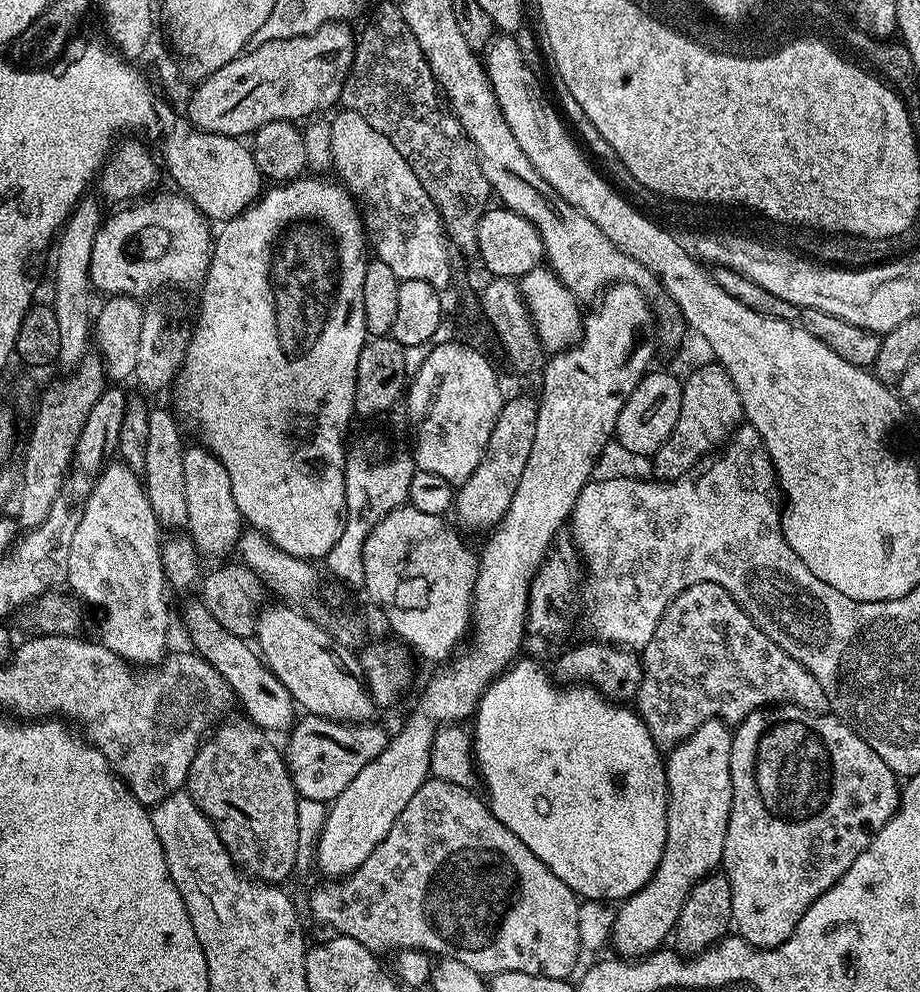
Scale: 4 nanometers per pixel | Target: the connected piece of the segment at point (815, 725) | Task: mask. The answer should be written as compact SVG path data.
M777 704L767 708L759 708L752 712L743 722L735 725L732 733L732 749L730 750L730 786L732 787L732 805L730 806L730 822L726 830L726 842L724 843L724 859L722 861L723 875L730 882L730 898L732 899L732 922L735 931L755 948L777 948L786 938L794 934L802 914L814 903L850 866L854 866L854 858L870 846L873 836L896 812L900 805L901 785L898 783L895 772L878 758L878 754L853 730L835 714L823 712L811 712L805 708L799 708L793 704Z

